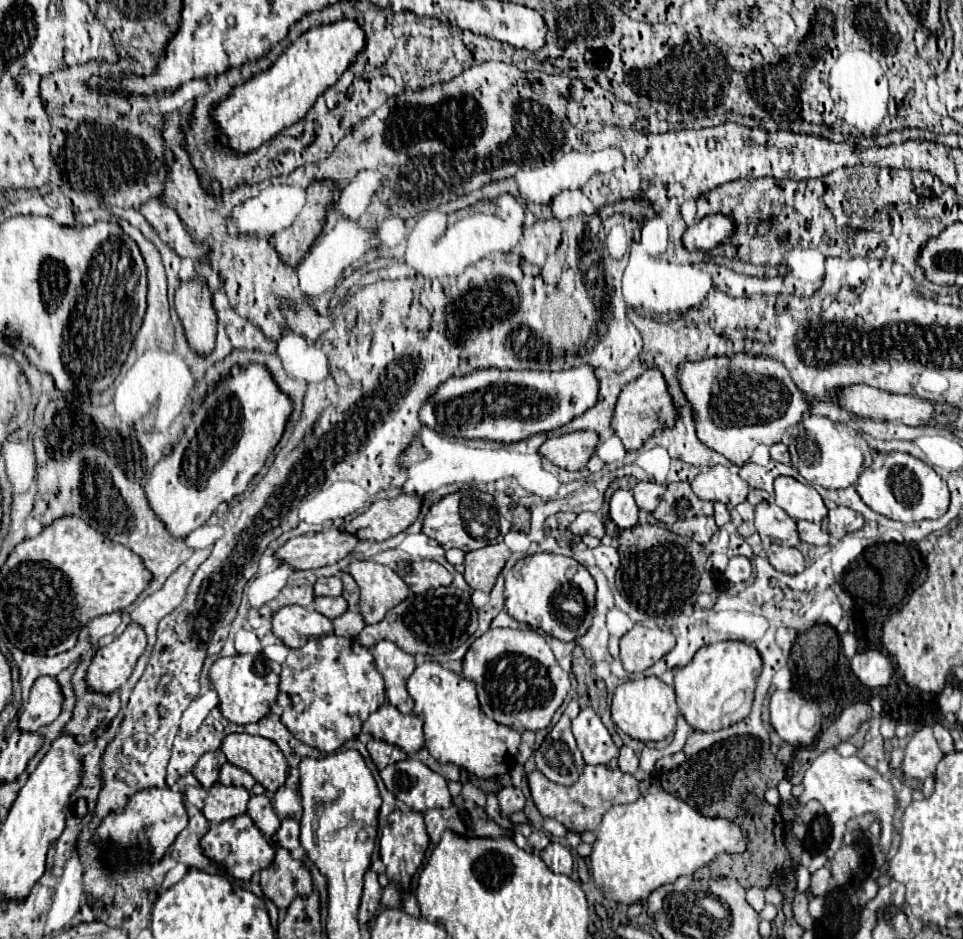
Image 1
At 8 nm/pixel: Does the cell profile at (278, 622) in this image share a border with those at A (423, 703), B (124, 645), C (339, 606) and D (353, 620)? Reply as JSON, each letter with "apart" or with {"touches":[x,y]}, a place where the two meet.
{"A":"apart","B":"apart","C":{"touches":[321,613]},"D":{"touches":[332,626]}}

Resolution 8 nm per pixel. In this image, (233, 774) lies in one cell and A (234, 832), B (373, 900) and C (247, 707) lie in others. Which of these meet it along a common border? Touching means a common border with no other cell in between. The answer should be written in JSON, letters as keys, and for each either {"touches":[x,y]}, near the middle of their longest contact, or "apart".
{"A":"apart","B":"apart","C":"apart"}

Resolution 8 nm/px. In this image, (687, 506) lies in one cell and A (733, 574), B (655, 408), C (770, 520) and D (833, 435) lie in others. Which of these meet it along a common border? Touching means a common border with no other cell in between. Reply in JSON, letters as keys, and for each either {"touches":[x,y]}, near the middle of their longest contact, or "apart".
{"A":"apart","B":"apart","C":"apart","D":"apart"}

